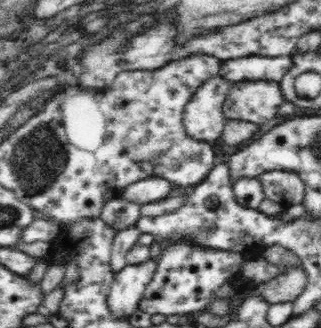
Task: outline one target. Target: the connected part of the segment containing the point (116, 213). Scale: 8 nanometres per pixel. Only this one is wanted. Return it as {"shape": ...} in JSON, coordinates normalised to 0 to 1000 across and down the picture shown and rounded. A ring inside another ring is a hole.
{"shape":[[[352,601],[327,616],[312,665],[352,701],[377,704],[421,686],[439,655],[439,628],[383,601]]]}

